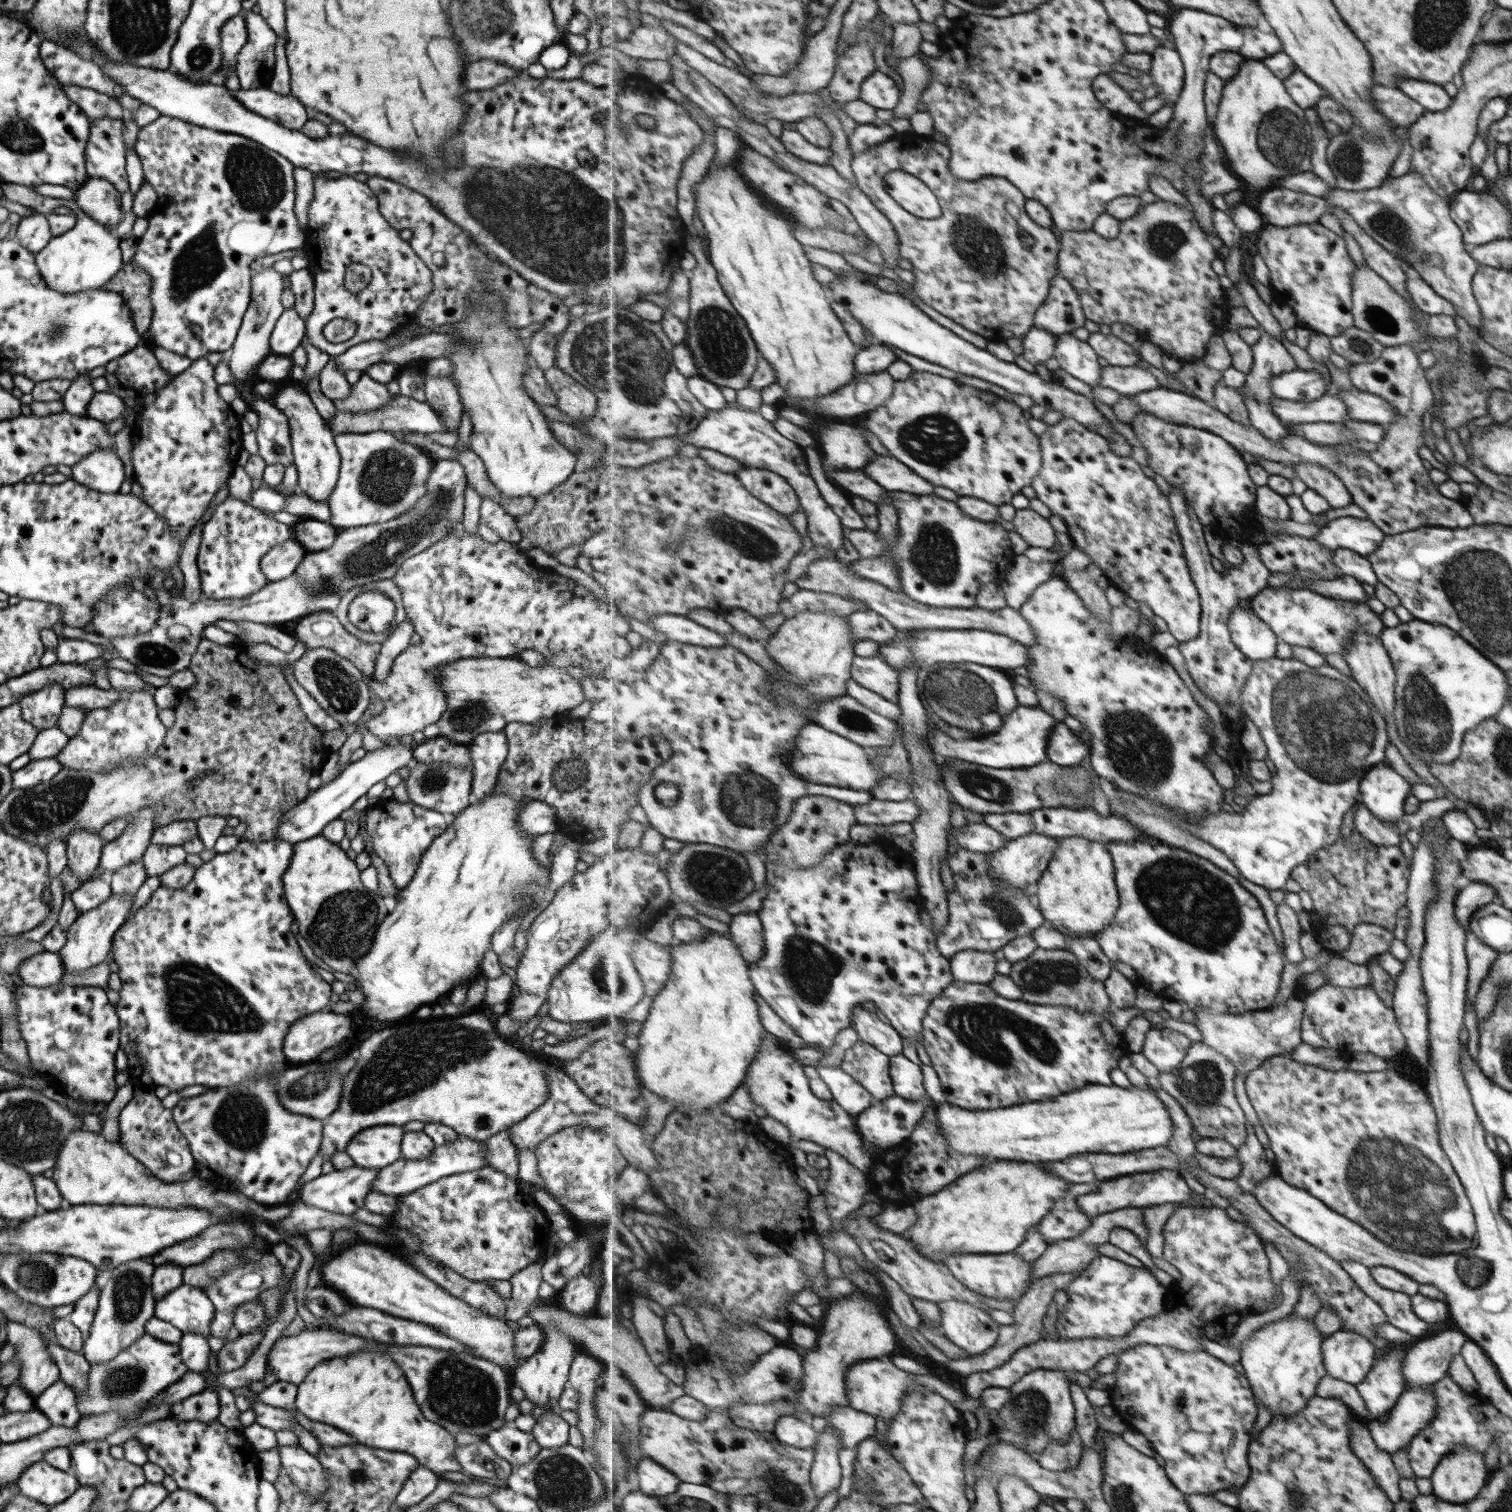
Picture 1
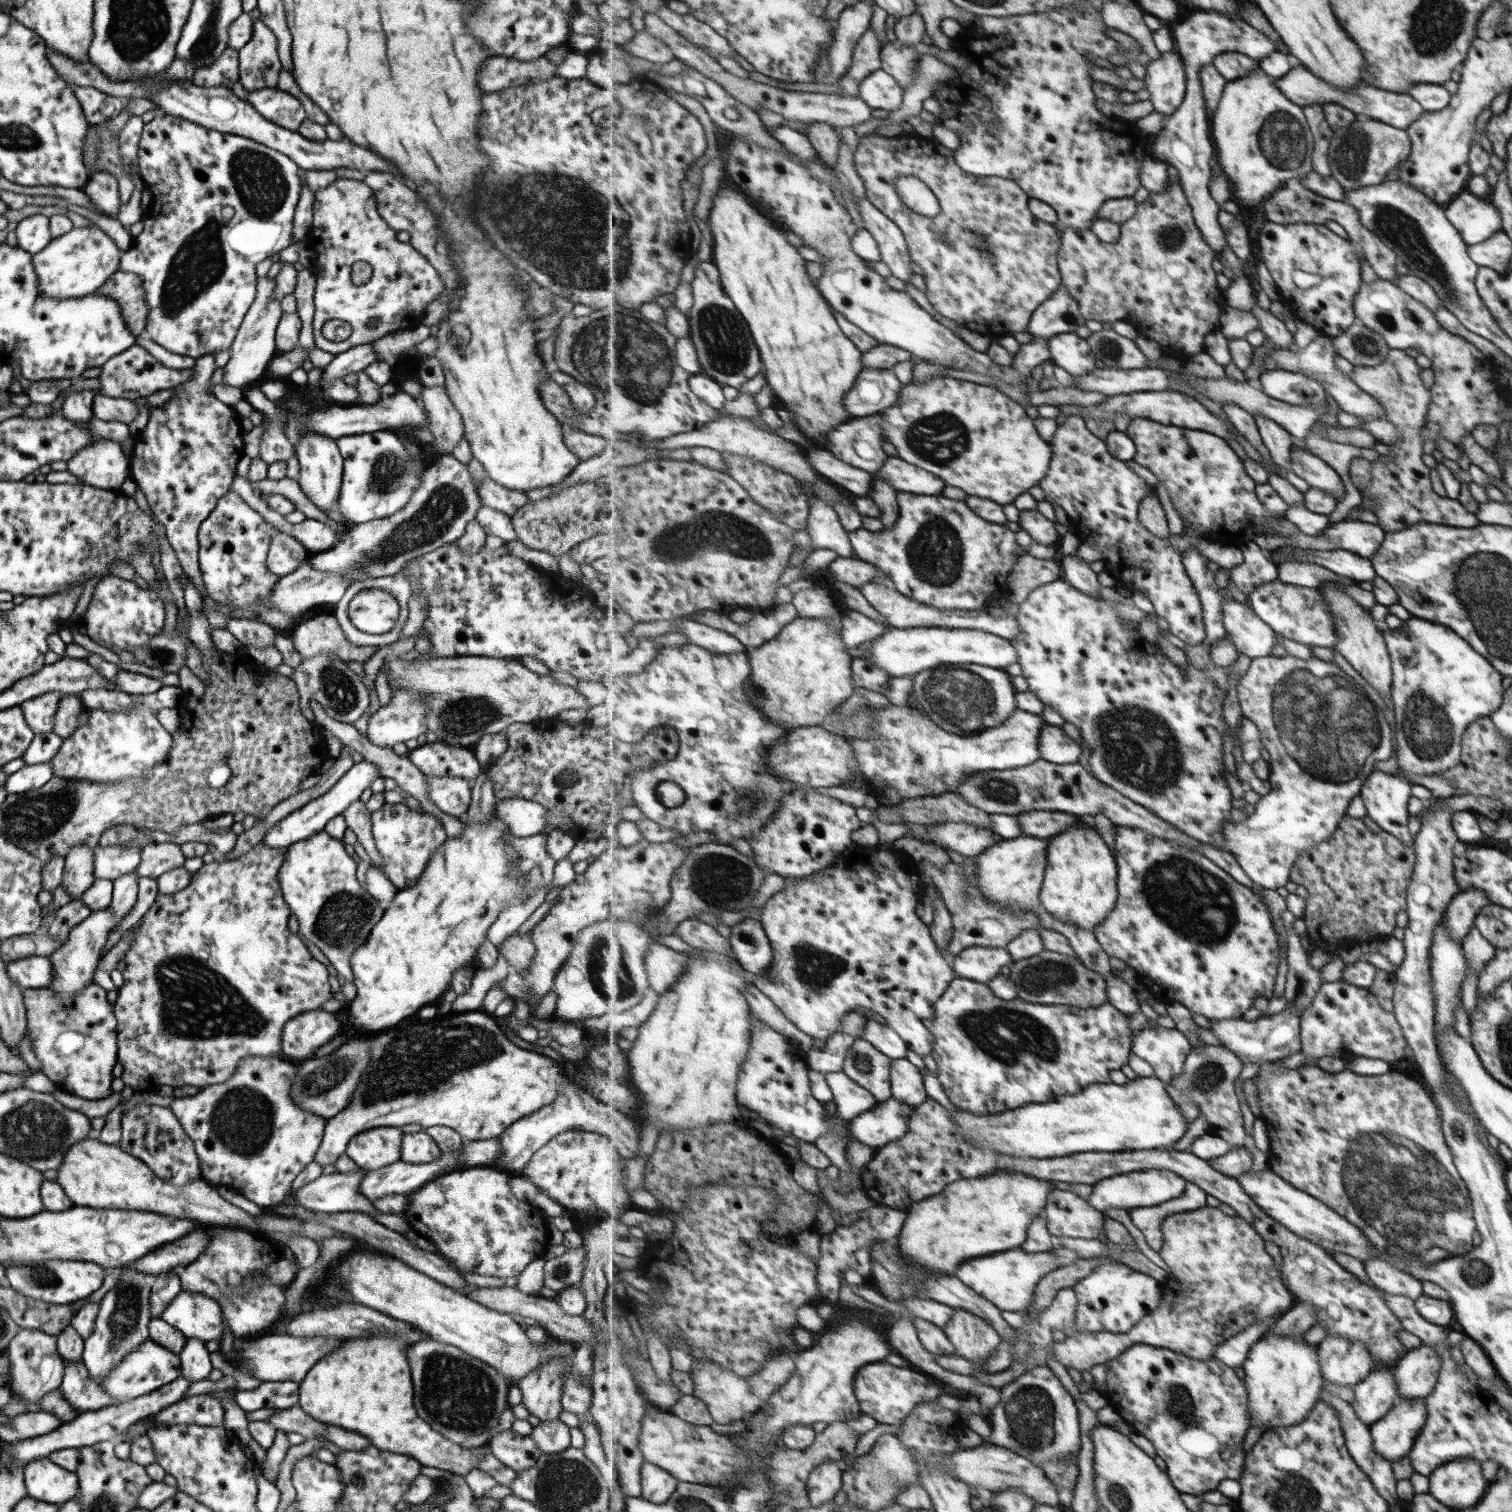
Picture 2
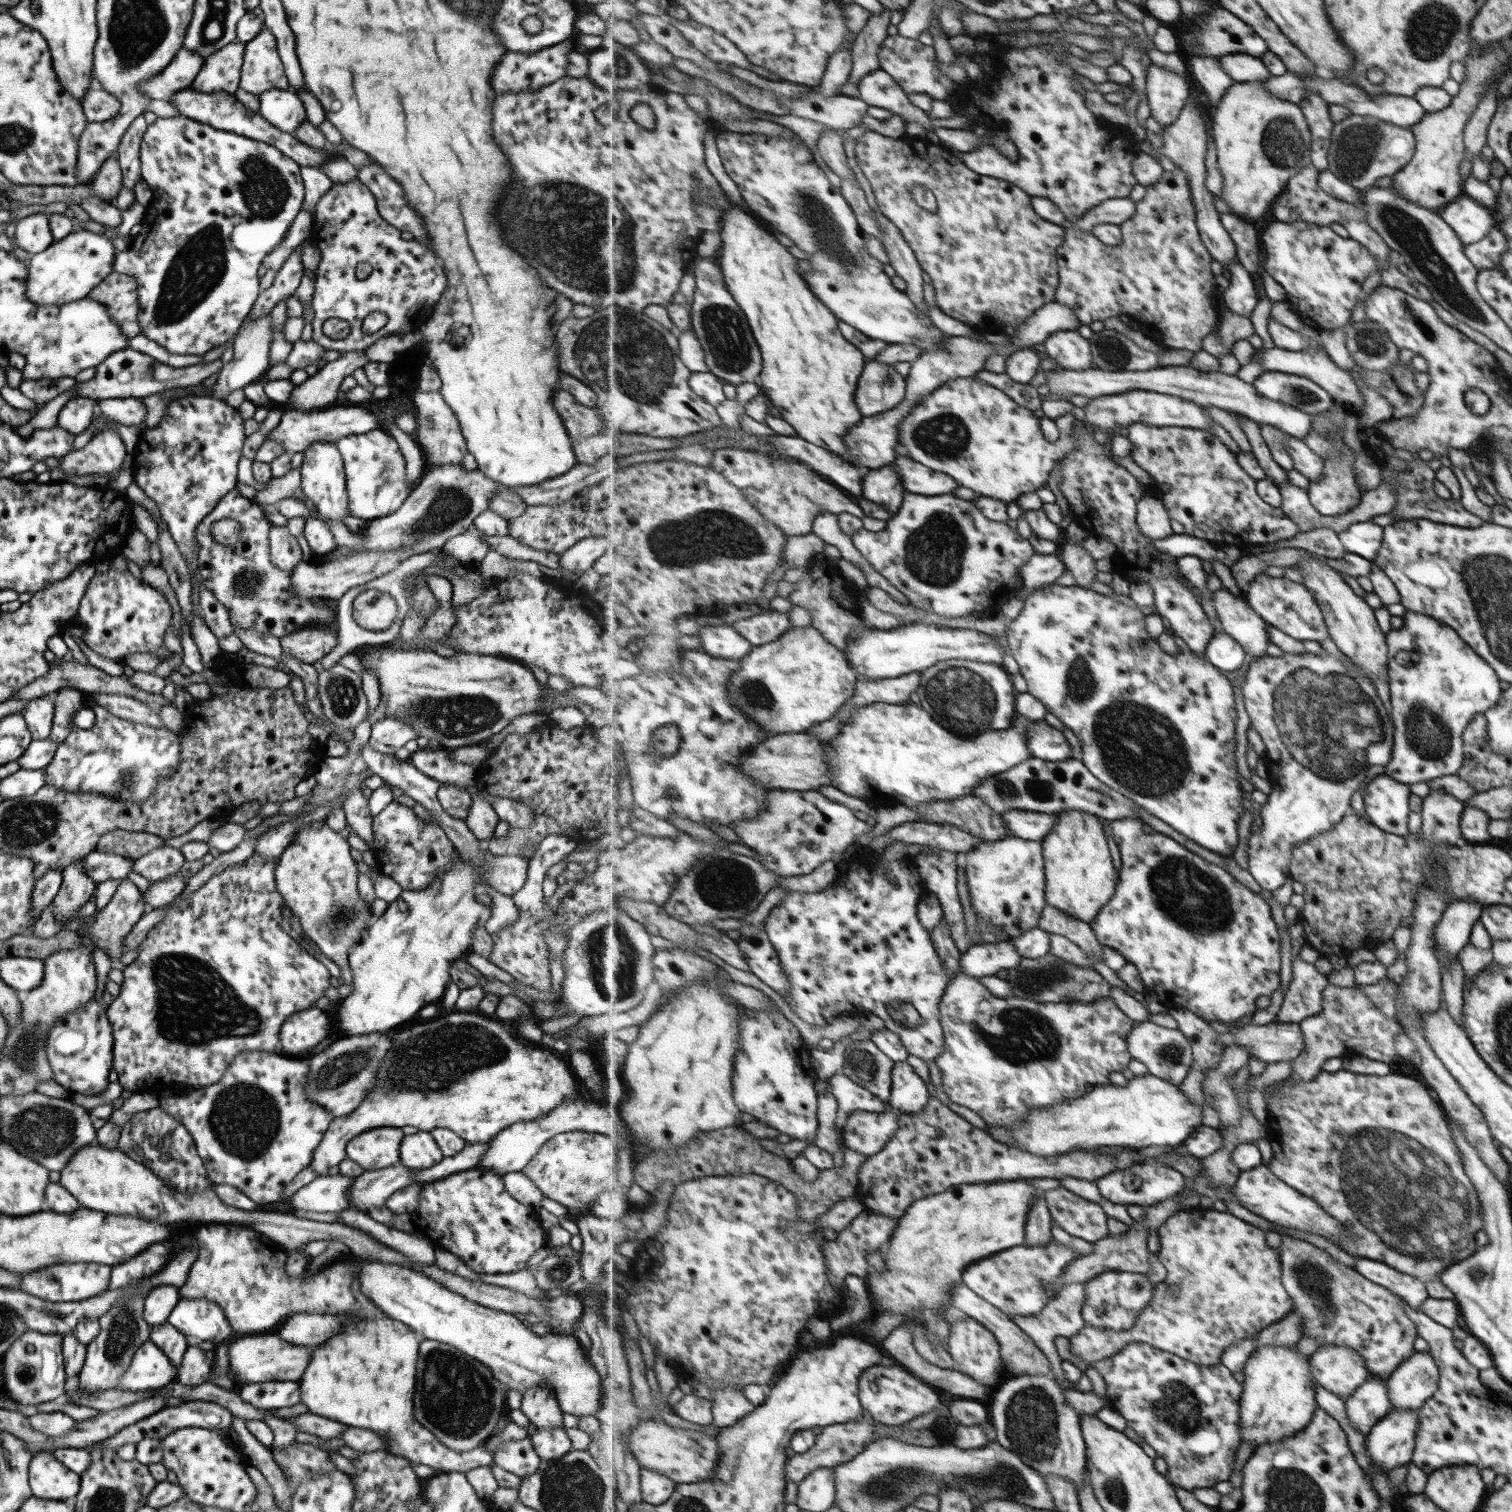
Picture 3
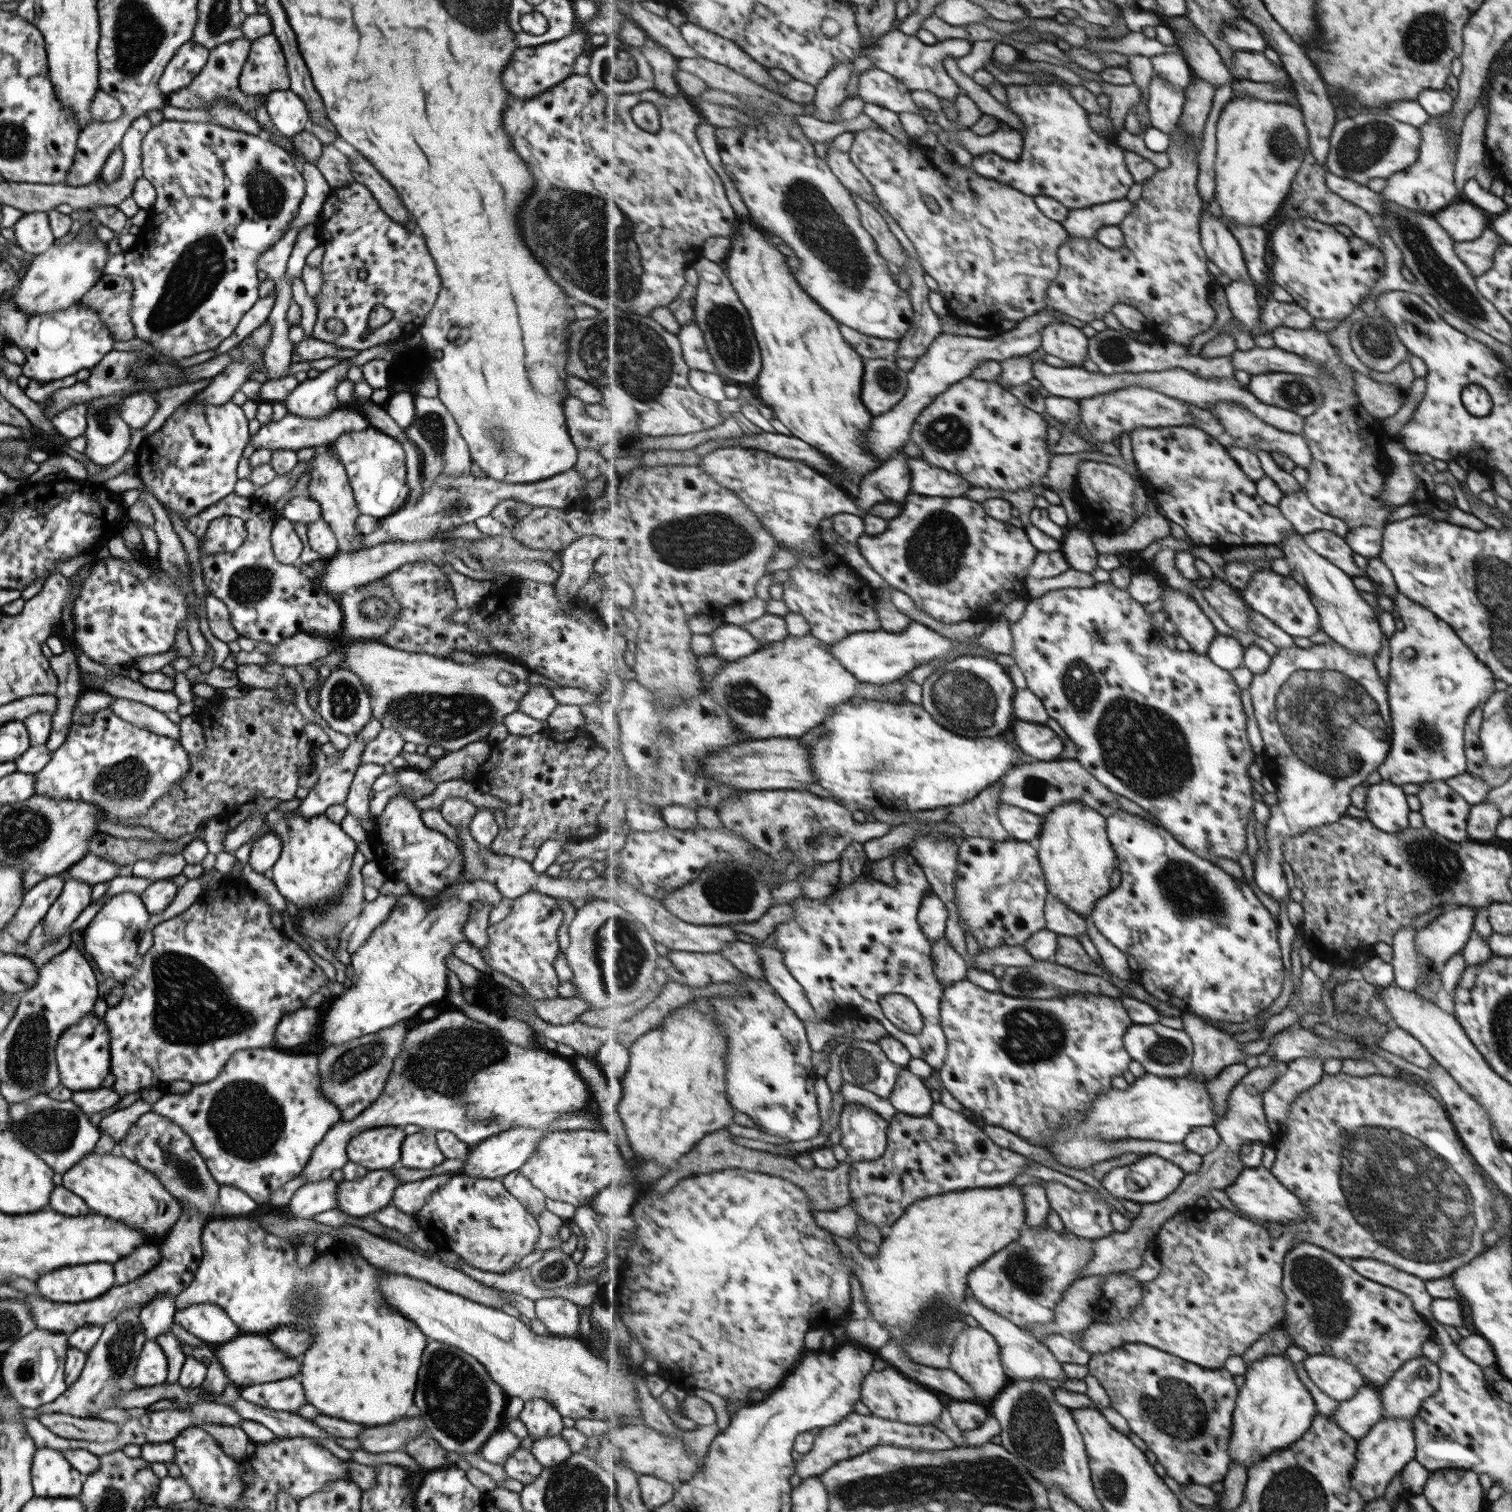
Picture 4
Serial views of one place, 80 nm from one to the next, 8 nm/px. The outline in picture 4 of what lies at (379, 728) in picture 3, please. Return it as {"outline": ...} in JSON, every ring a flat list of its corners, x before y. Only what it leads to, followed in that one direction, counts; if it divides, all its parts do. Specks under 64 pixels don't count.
{"outline":[[383,726,380,733,368,742,359,755,359,764,386,764,401,751,403,737,394,730]]}

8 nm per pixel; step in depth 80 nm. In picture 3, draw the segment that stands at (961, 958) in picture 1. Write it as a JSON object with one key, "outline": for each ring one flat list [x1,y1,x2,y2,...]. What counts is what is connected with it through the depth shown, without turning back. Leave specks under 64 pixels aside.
{"outline":[[1009,940,973,946,961,959,961,972,975,978,995,976,1003,968,1019,967,1023,957]]}

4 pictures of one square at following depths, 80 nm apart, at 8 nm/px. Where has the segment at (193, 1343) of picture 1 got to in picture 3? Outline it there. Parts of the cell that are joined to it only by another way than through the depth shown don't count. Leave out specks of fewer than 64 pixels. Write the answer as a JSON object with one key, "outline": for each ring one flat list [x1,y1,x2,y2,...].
{"outline":[[188,1345,177,1369,176,1381,183,1385,199,1385,208,1381,210,1362,196,1345]]}

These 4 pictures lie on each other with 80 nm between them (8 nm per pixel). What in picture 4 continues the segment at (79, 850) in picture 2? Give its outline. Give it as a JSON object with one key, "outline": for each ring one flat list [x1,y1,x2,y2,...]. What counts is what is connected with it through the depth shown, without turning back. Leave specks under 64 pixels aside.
{"outline":[[73,879,64,880,61,893,55,898,42,919,43,931,47,937,45,945,49,945,63,936,67,932,69,924,90,904,92,887,73,881]]}

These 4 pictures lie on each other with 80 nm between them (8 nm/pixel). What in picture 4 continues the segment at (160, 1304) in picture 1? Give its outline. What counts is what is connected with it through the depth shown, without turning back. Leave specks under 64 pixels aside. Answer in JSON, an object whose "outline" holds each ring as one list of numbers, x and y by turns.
{"outline":[[192,1304,180,1308,174,1312,172,1322,212,1347,240,1334,236,1324,215,1304]]}

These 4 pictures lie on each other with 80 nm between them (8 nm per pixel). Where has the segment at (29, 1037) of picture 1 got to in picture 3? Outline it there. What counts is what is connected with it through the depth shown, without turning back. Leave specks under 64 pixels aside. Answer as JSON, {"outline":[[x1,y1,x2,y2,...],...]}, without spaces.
{"outline":[[92,996,92,999,85,1003,83,1007,63,1015,61,1021,53,1023,50,1033,46,1038,45,1052,49,1066,52,1070,52,1079,69,1092,84,1095,96,1095,109,1084,107,1074,112,1069,112,1030,107,1021,107,1006,101,1005]]}

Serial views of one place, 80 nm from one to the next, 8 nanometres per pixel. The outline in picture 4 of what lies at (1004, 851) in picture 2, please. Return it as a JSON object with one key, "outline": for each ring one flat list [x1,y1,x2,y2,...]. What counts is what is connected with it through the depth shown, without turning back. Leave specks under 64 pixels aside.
{"outline":[[967,836,959,845,955,889,960,925,972,932,980,949,1025,945,1039,930,1047,929,1046,900,1050,892,1037,845,980,836]]}

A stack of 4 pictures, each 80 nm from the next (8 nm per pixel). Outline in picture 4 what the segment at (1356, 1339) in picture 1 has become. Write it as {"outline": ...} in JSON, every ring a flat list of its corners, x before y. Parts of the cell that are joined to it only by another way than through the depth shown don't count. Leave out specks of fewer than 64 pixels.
{"outline":[[1308,1355,1302,1366,1323,1395,1337,1402,1349,1400,1365,1385,1355,1364,1334,1355]]}

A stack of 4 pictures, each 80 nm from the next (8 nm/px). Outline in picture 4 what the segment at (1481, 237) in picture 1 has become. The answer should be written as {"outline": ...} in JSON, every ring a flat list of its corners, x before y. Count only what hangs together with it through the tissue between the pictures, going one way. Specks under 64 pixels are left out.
{"outline":[[1465,200,1433,212,1431,217,1454,241,1459,242,1481,236,1491,218,1485,211]]}

